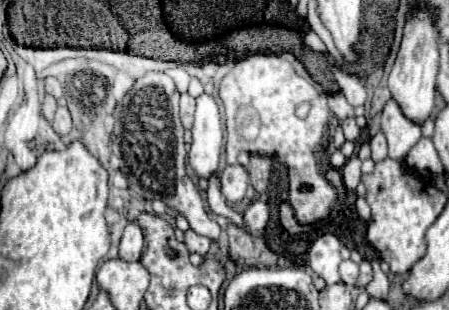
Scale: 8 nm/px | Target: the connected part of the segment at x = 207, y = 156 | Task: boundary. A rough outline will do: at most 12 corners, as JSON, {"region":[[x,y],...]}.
{"region":[[213,95],[197,97],[189,165],[199,177],[219,167],[221,109]]}

